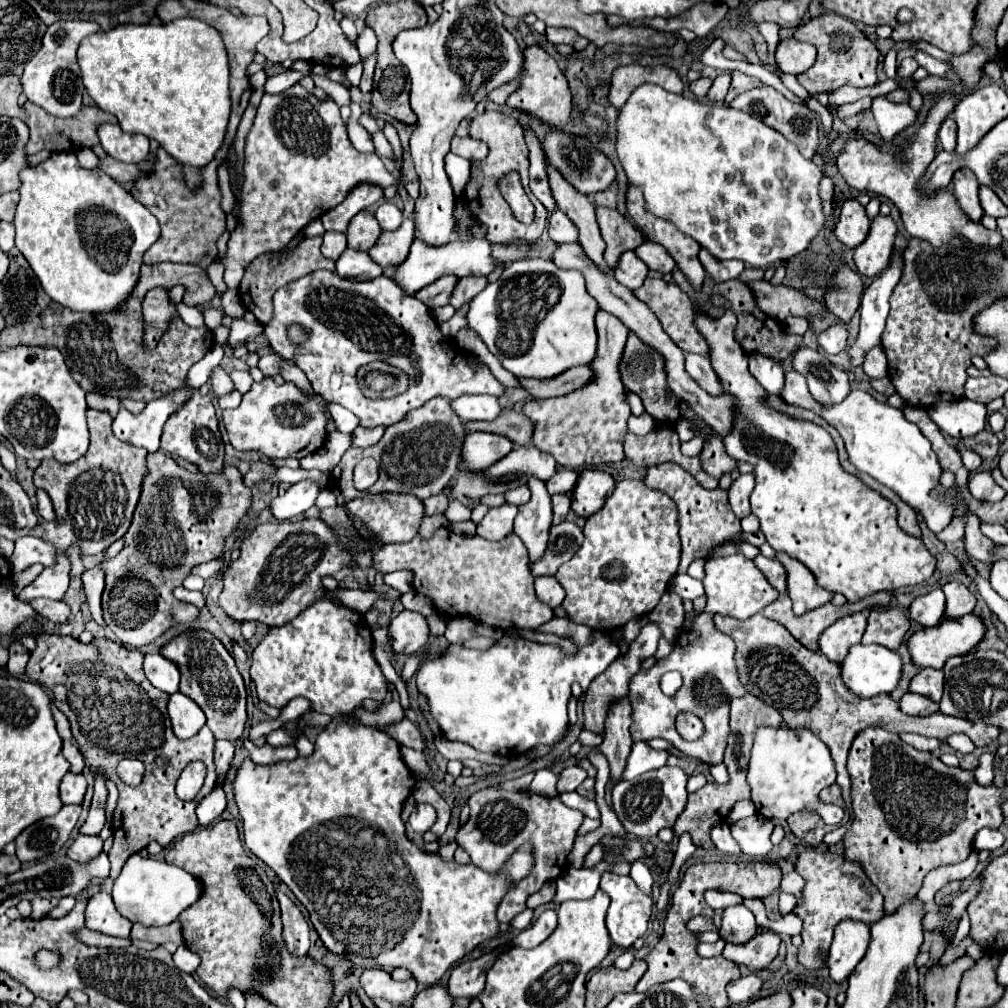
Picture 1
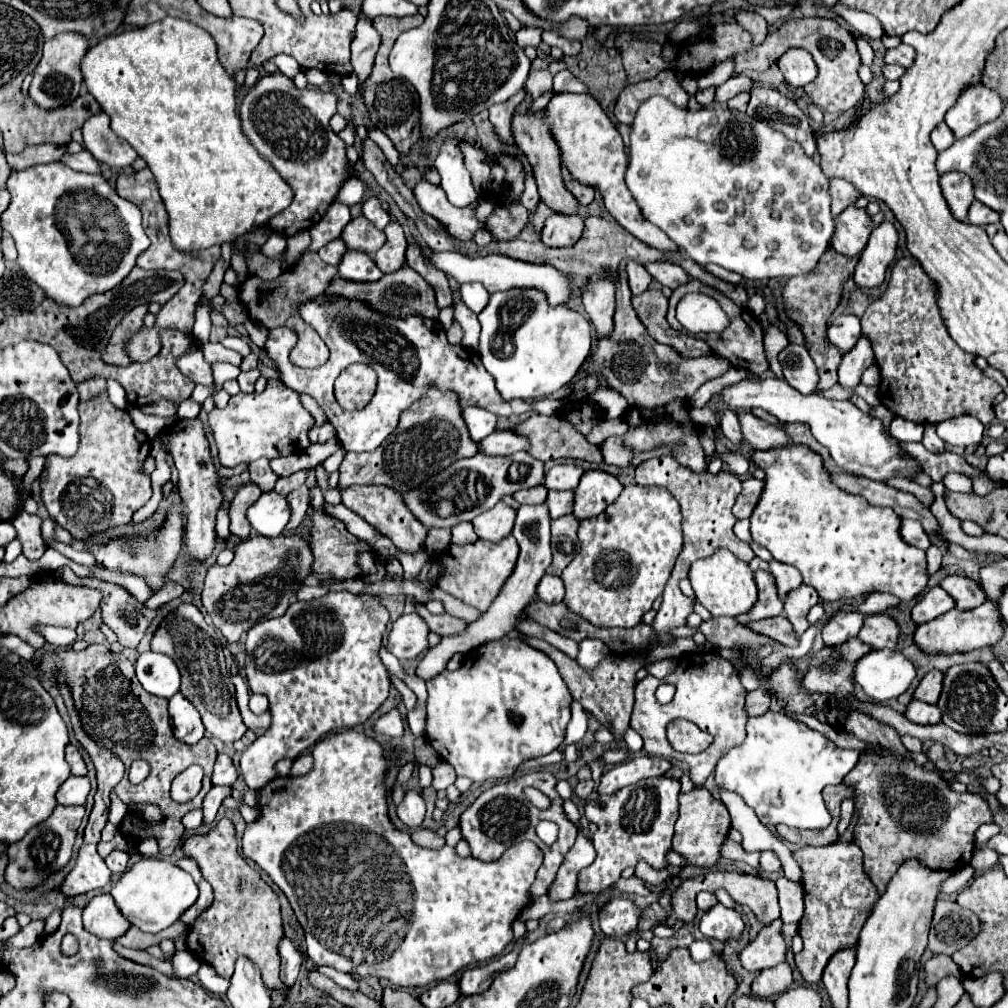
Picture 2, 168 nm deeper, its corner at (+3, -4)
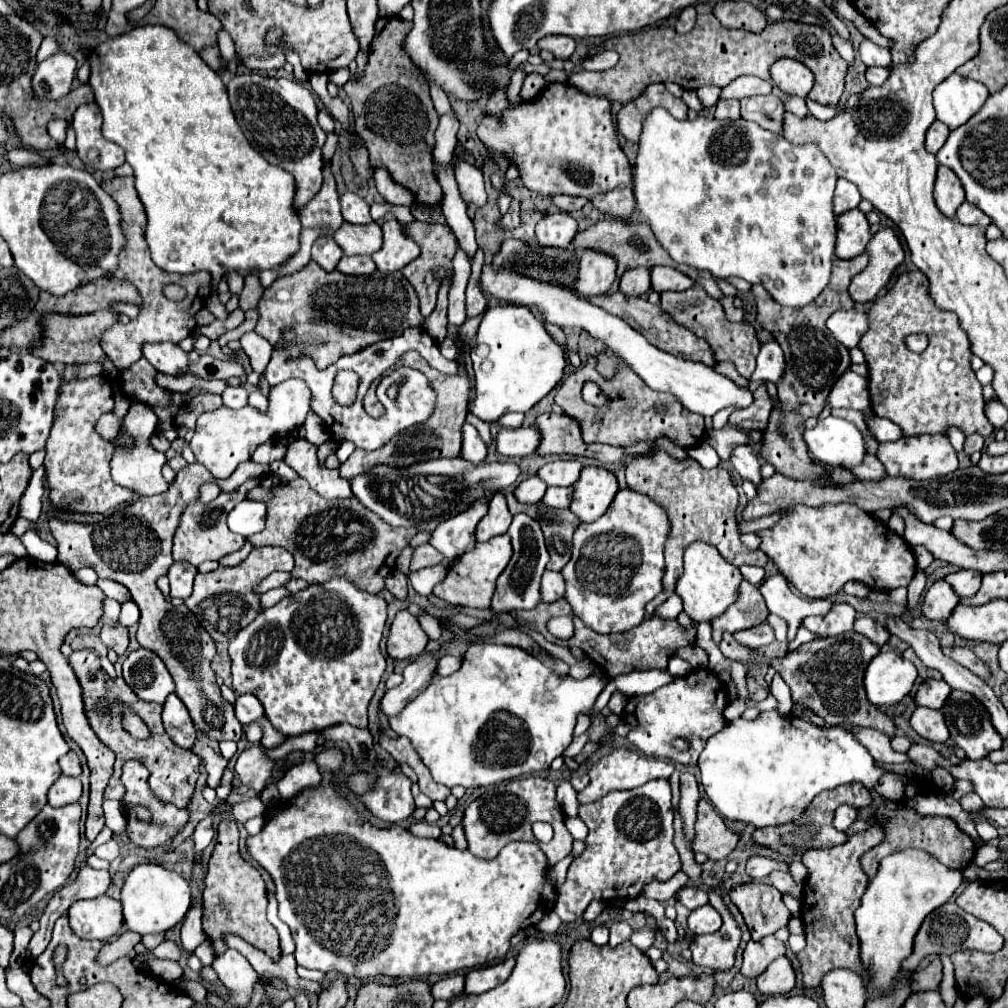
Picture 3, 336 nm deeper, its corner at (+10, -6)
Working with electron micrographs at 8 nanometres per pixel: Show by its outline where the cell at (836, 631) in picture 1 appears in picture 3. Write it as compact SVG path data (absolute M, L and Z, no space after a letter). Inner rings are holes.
M834 603L832 611L824 617L806 617L802 621L802 625L816 633L818 637L832 637L832 635L840 635L852 629L856 621L856 609L848 603Z

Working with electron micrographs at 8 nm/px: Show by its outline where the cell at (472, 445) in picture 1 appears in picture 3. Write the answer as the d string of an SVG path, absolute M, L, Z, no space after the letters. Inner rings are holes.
M534 427L500 429L494 443L500 455L522 459L526 455L532 455L534 449L538 447L538 429Z

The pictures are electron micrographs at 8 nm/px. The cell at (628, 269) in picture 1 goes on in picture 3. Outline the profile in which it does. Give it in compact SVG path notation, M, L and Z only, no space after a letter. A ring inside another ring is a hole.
M646 267L630 269L620 279L620 291L628 297L644 295L648 289L650 289L650 269Z

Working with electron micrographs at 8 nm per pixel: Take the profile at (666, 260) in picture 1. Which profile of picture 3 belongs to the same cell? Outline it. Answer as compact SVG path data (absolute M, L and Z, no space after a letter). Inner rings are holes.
M652 267L650 271L650 277L652 277L652 289L662 293L662 291L686 291L694 285L694 281L672 269L672 267Z

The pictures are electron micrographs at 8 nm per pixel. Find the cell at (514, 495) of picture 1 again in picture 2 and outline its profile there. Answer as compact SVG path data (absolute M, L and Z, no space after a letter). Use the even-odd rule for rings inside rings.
M537 485L537 487L531 487L531 489L521 489L513 497L521 505L537 505L537 503L543 503L547 499L547 489L545 489L545 485Z

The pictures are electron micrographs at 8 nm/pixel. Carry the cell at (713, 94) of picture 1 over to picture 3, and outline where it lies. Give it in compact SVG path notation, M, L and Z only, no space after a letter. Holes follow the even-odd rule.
M738 77L726 85L720 93L720 99L742 99L752 95L766 95L772 91L772 83L760 77Z

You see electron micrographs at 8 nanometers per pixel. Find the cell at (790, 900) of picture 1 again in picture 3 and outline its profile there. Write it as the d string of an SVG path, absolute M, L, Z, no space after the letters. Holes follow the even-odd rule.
M768 935L762 941L748 941L742 953L742 975L750 979L758 977L774 959L782 957L784 951L784 943L778 941L774 935Z

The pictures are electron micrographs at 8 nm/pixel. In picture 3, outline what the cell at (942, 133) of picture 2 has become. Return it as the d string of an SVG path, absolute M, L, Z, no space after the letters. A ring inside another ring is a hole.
M934 121L926 133L926 151L928 153L938 153L938 149L946 143L950 129L942 125L940 121Z

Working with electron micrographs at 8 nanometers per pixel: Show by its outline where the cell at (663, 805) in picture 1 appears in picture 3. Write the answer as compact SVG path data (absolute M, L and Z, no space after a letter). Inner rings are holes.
M654 779L648 781L646 785L638 789L628 789L628 791L612 791L606 797L580 805L578 807L578 817L586 823L590 829L586 837L586 851L572 861L568 867L568 877L562 887L556 889L556 903L554 911L562 921L574 921L582 917L584 909L592 899L602 899L602 901L628 901L634 899L642 893L644 885L650 881L668 881L674 873L682 869L678 851L672 843L674 829L672 829L672 805L670 805L672 793L670 793L670 783L668 779Z

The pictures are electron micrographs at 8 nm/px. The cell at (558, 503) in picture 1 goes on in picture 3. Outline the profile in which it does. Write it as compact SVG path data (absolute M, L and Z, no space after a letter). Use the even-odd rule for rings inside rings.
M548 487L542 503L552 509L568 509L572 501L572 487Z

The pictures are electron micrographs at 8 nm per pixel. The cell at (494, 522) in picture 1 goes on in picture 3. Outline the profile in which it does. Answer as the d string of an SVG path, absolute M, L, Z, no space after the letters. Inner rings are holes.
M496 493L488 505L488 513L480 519L476 527L476 539L478 541L488 541L496 535L502 535L508 531L512 521L512 513L506 507L506 499L502 493Z

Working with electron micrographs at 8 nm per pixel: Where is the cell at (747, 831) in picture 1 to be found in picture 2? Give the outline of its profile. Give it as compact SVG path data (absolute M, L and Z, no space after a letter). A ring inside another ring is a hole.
M763 851L761 853L761 871L767 873L777 873L781 869L781 861L773 851Z

